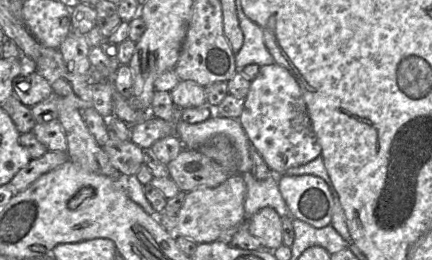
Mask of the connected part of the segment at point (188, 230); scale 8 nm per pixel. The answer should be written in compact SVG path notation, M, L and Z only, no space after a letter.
M231 174L215 188L198 187L187 192L185 201L177 214L178 223L173 234L176 237L183 236L191 239L197 244L217 241L225 230L246 219L245 197L246 185L241 174Z

